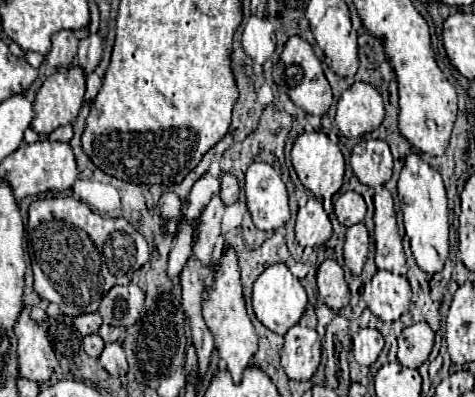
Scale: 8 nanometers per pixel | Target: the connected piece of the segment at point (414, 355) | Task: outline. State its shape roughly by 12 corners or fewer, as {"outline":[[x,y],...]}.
{"outline":[[413,323],[397,341],[399,363],[417,369],[433,349],[433,329]]}

